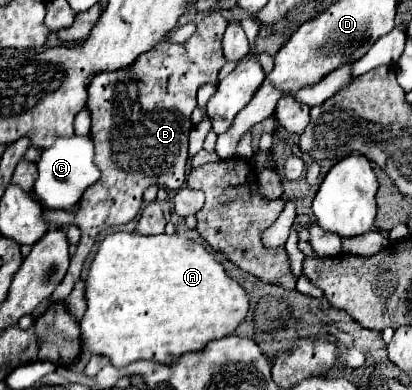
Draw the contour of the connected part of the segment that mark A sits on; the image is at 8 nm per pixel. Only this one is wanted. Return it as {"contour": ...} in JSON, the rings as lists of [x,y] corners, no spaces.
{"contour":[[[113,232],[105,236],[85,278],[87,310],[81,318],[81,346],[91,354],[107,356],[115,368],[137,360],[173,362],[185,352],[201,350],[207,342],[231,334],[247,314],[247,294],[231,280],[223,266],[195,240],[181,234],[143,236],[139,232]]]}

